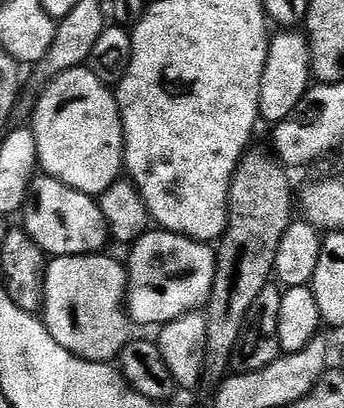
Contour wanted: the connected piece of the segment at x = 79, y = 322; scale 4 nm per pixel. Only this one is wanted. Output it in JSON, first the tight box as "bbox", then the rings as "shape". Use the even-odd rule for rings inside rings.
{"bbox":[40,255,128,364],"shape":[[[106,255],[56,256],[47,263],[42,274],[40,319],[46,325],[48,334],[60,346],[64,346],[64,350],[97,364],[113,361],[128,342],[128,336],[122,333],[126,291],[124,264],[121,259],[113,260]]]}

